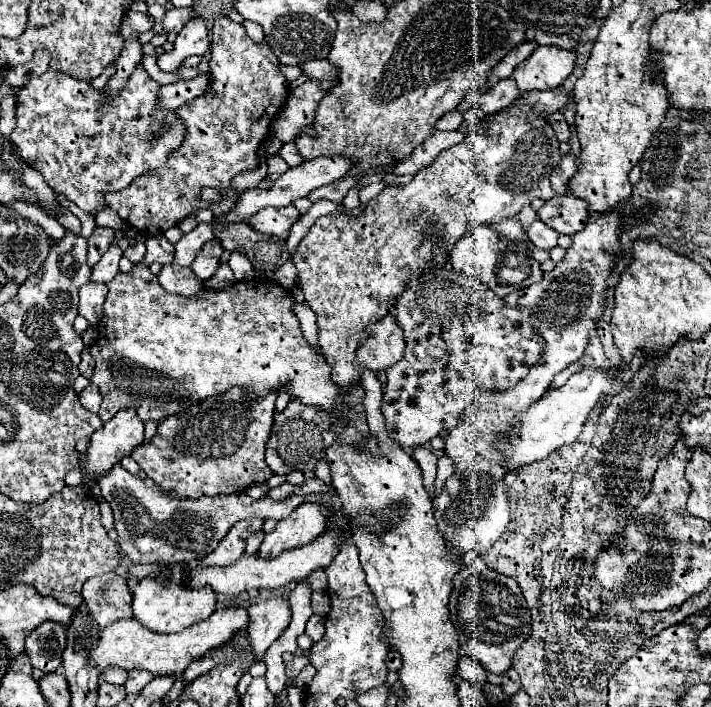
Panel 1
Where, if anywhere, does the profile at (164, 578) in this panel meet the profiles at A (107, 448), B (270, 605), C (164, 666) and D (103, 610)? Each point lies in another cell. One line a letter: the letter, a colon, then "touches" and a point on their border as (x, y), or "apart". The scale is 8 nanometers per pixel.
A: apart
B: apart
C: touches (172, 632)
D: touches (131, 602)

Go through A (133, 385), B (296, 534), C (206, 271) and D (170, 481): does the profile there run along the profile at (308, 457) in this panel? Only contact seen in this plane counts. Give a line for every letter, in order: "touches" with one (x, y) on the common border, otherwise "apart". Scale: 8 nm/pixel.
A: touches (312, 406)
B: apart
C: apart
D: touches (265, 446)

